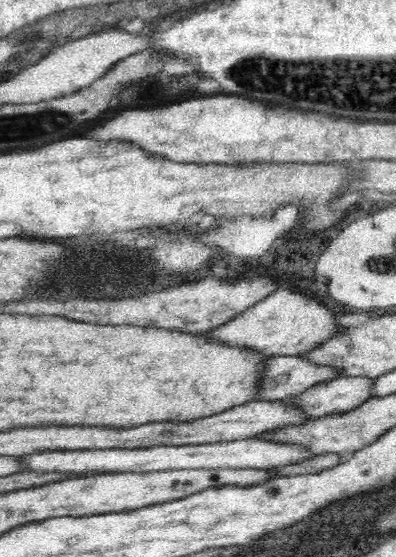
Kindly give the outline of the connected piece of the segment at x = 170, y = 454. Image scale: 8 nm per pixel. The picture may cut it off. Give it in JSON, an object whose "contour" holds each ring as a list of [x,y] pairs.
{"contour":[[[259,438],[237,439],[219,443],[197,445],[163,445],[139,449],[75,449],[75,451],[41,451],[31,455],[19,455],[19,462],[31,472],[81,473],[86,471],[149,473],[170,469],[269,469],[285,467],[313,459],[315,454],[297,443],[283,443]]]}

